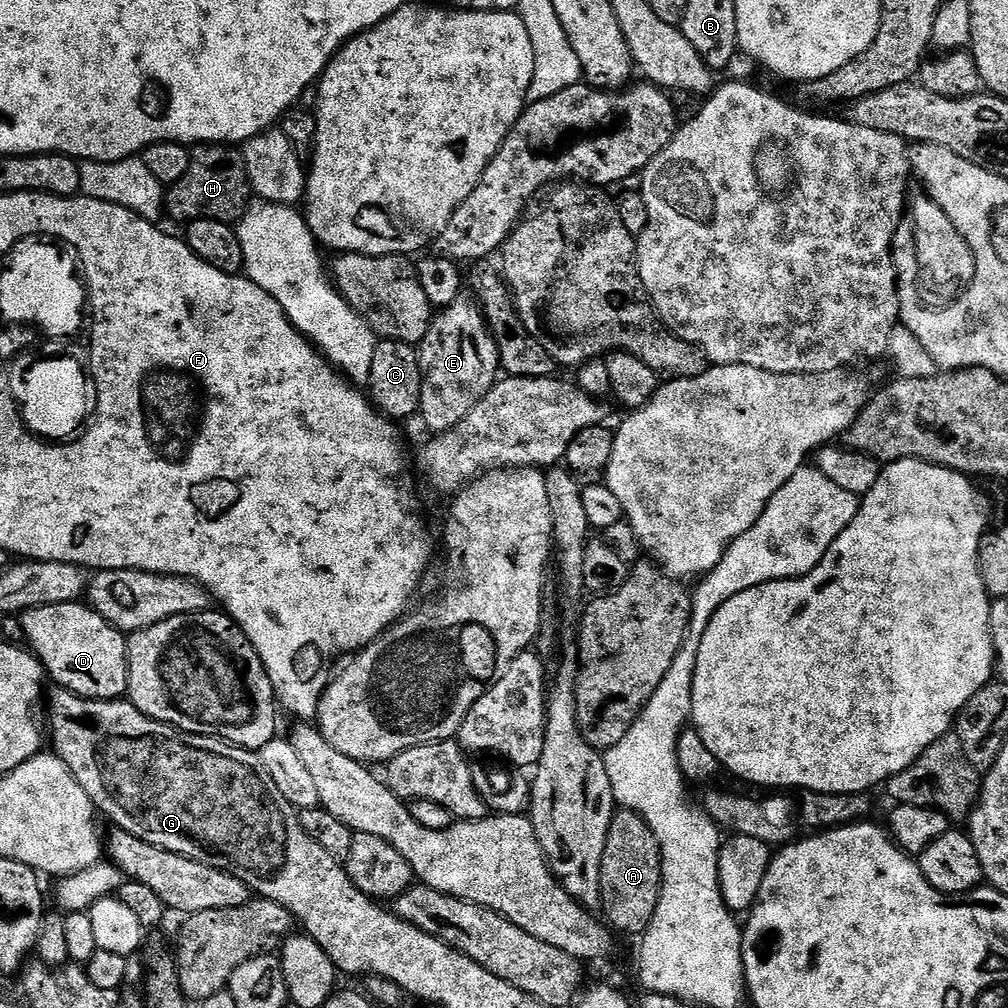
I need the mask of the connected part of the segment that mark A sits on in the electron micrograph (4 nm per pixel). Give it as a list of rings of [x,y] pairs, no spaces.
[[[627,810],[617,811],[606,834],[606,850],[602,854],[600,871],[600,902],[611,922],[628,934],[643,935],[653,918],[660,897],[660,847],[643,816]]]

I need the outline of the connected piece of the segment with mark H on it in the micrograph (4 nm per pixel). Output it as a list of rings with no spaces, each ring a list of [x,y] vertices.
[[[202,144],[193,147],[191,153],[190,170],[186,170],[186,174],[182,174],[182,178],[167,189],[167,211],[176,216],[185,212],[189,221],[220,220],[224,224],[239,221],[250,203],[243,155],[235,147],[223,144]]]

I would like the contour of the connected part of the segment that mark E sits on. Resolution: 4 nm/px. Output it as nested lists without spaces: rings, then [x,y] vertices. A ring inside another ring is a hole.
[[[472,298],[455,300],[448,308],[441,308],[433,315],[430,330],[418,345],[418,355],[420,372],[424,375],[418,416],[424,419],[432,434],[458,426],[491,390],[501,371],[494,338],[488,332],[480,305]]]

